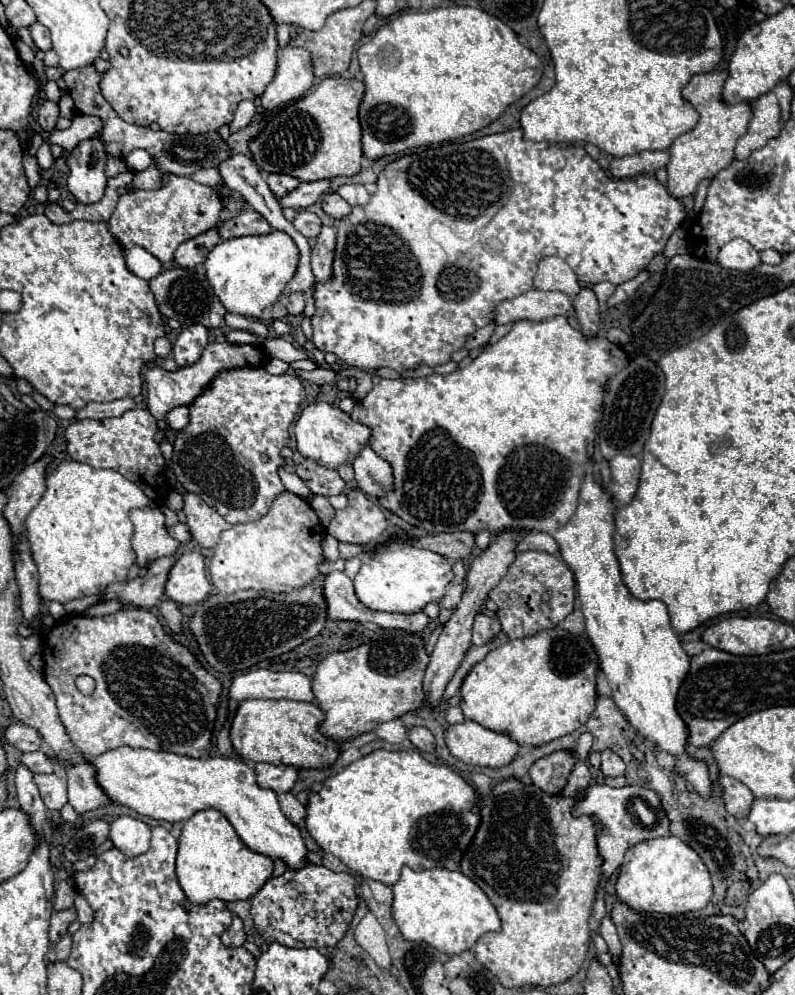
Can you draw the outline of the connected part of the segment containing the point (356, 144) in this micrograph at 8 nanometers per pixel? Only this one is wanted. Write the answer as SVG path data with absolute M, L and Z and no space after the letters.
M328 76L304 98L288 104L250 142L254 162L266 172L290 174L302 182L334 176L354 176L362 162L362 128L358 108L364 98L364 82Z

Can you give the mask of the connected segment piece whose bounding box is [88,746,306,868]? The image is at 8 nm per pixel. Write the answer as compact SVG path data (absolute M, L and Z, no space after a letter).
M120 746L106 750L88 762L96 768L96 784L116 804L128 806L142 816L172 824L184 822L200 810L214 808L230 820L240 840L250 850L270 858L282 858L288 868L302 868L306 864L306 846L300 830L282 814L276 794L258 788L254 770L242 760L224 756L186 758L170 752Z

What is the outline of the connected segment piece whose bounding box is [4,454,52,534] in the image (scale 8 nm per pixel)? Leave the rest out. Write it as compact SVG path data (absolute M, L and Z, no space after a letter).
M44 454L34 464L28 464L10 484L8 488L8 504L4 508L4 516L12 526L14 534L24 530L24 520L46 492L46 466L52 462L52 456Z

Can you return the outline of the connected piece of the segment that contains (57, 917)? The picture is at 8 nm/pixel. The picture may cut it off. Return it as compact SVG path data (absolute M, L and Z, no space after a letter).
M66 908L66 910L54 912L52 914L52 920L50 920L50 942L52 944L58 944L58 940L66 934L68 926L74 920L76 920L76 908Z

